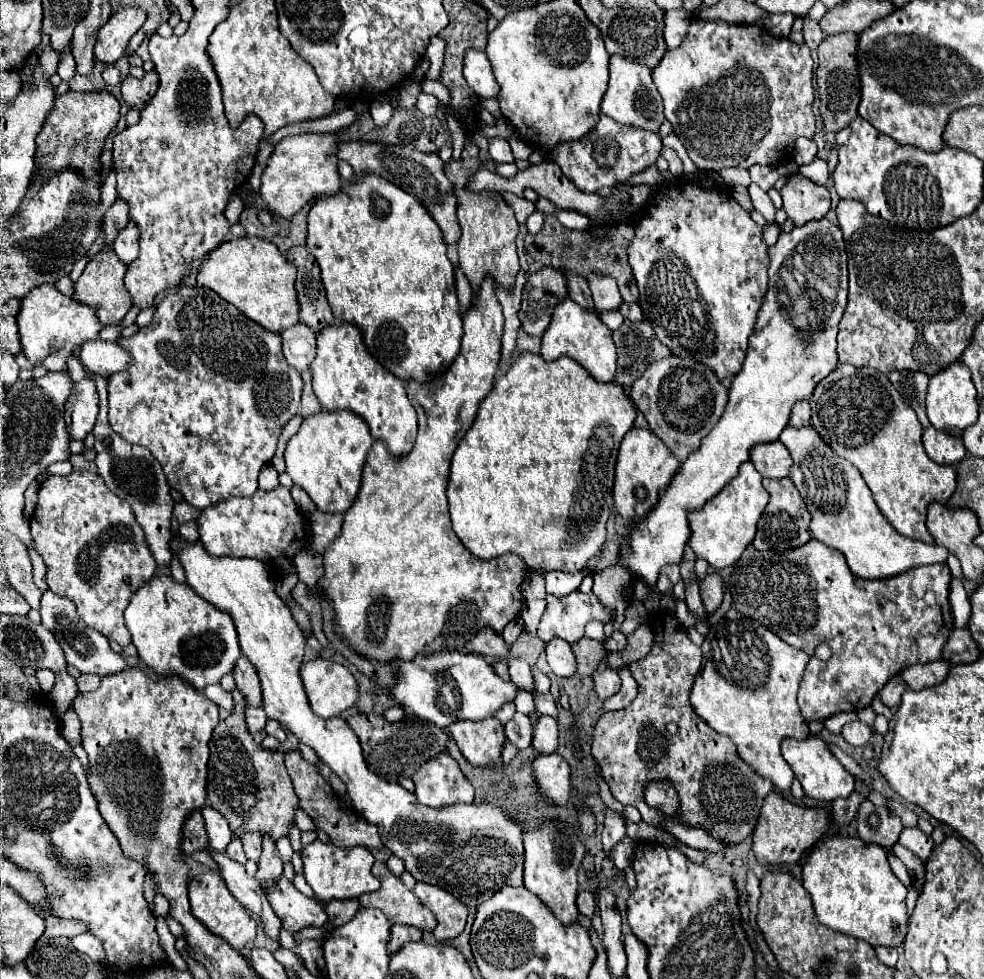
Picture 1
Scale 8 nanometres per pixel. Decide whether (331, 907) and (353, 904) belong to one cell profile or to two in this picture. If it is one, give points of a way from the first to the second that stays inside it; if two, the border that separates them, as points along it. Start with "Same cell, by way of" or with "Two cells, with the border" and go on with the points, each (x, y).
Same cell, by way of (342, 908)

